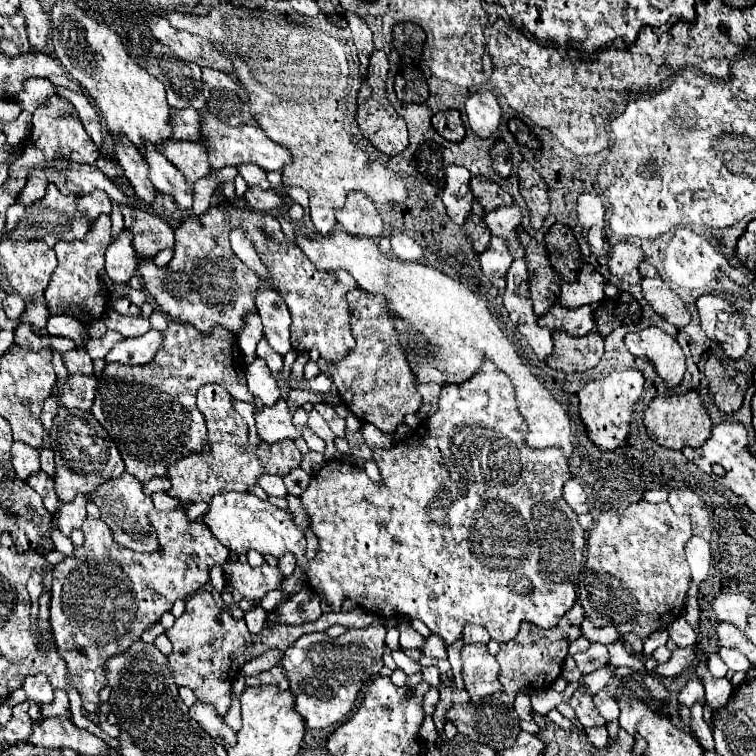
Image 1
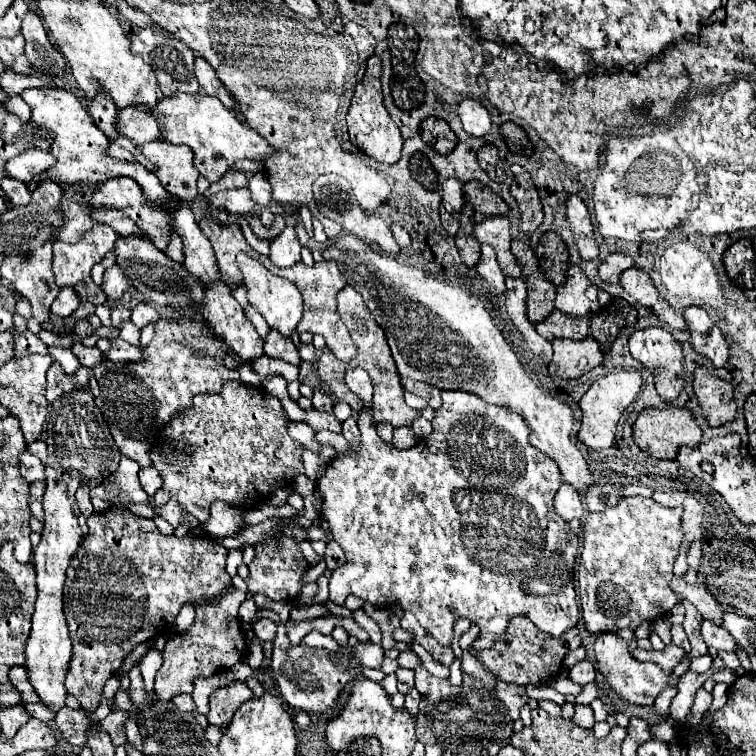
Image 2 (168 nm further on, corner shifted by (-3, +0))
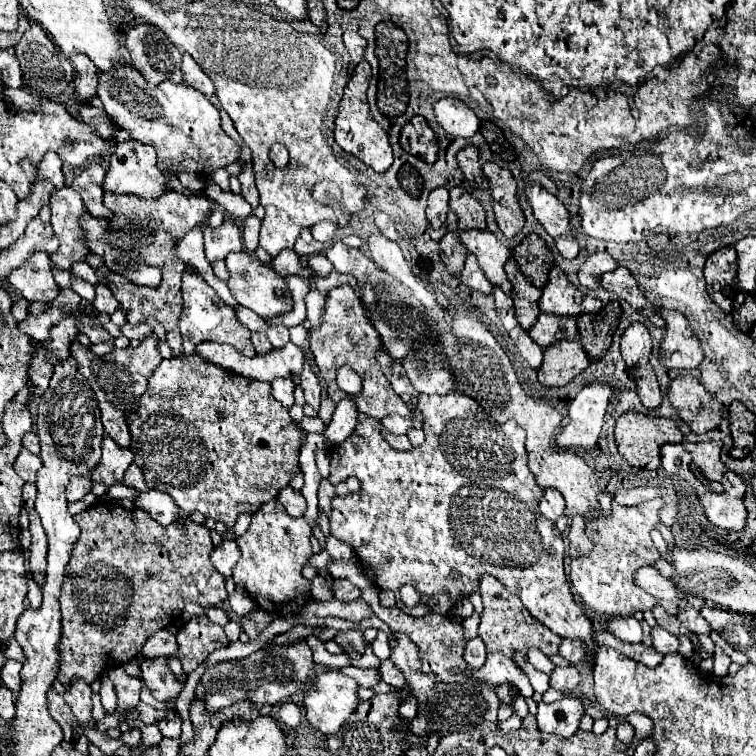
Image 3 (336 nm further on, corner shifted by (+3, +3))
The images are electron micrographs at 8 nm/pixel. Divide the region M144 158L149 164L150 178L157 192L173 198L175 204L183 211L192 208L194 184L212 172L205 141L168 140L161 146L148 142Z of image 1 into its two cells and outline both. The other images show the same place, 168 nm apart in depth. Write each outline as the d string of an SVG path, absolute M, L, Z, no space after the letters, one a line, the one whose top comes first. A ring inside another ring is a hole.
M168 140L161 146L157 146L157 149L160 153L164 153L170 163L184 171L185 178L190 184L195 184L198 179L212 172L205 141Z
M148 142L144 158L149 164L150 178L157 192L170 196L180 209L191 209L194 184L188 183L184 171L169 162L157 146Z

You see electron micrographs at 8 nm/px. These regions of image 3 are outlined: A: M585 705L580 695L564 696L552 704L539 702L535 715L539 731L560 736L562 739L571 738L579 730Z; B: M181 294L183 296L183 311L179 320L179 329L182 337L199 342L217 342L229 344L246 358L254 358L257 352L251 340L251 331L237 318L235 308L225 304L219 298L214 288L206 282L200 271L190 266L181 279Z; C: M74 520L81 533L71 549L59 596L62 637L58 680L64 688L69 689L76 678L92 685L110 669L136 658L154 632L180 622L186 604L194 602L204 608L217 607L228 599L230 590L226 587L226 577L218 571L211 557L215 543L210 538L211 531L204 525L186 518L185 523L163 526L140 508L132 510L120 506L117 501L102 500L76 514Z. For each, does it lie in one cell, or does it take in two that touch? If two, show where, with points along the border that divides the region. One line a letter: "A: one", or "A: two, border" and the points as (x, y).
A: one
B: one
C: one

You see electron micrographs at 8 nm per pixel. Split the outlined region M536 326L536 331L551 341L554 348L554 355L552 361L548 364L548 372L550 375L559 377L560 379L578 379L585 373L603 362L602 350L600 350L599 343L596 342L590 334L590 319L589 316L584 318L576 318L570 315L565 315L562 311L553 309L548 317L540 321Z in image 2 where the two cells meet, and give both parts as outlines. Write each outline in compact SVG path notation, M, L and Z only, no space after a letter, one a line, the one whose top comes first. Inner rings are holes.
M553 309L548 317L540 321L536 326L536 331L547 339L571 339L582 340L590 334L590 319L589 316L584 318L576 318L570 315L565 315L562 311Z
M592 336L582 340L558 338L551 343L554 355L548 372L560 379L578 379L603 362L602 350Z

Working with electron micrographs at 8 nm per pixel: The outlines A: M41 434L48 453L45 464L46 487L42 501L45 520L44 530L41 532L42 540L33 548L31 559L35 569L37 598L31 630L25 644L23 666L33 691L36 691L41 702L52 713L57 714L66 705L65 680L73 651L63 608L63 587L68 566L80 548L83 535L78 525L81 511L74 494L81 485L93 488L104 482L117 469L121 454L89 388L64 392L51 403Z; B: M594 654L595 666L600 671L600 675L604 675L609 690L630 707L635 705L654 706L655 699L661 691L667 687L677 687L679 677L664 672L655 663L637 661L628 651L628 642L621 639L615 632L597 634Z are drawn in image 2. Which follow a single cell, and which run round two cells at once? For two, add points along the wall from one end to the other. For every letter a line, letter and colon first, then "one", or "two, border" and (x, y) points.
A: one
B: one

